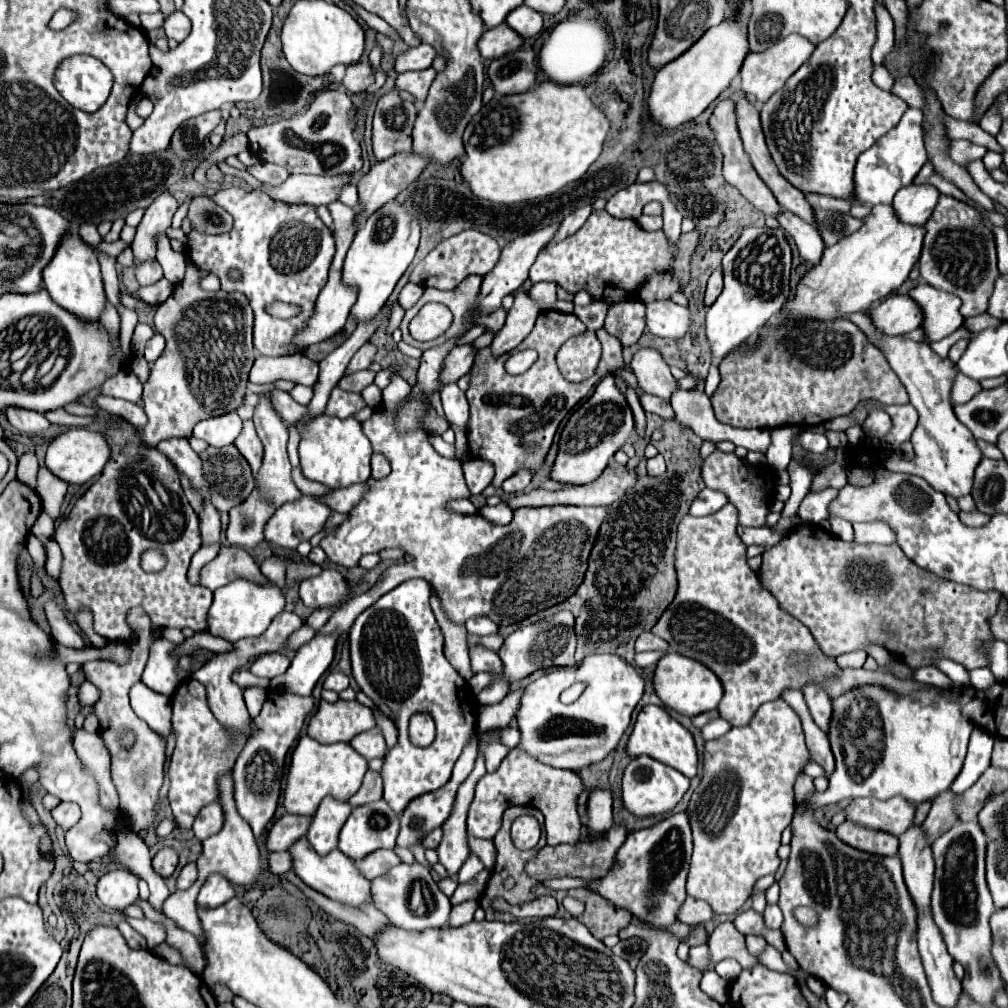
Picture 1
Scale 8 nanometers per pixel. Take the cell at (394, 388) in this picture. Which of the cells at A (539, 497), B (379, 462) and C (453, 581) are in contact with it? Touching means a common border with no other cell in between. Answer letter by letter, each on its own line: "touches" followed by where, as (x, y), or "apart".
A: apart
B: apart
C: touches (385, 411)

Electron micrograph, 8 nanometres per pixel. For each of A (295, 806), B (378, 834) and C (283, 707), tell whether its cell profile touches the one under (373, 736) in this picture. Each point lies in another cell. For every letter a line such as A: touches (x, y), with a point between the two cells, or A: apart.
A: touches (358, 752)
B: apart
C: apart

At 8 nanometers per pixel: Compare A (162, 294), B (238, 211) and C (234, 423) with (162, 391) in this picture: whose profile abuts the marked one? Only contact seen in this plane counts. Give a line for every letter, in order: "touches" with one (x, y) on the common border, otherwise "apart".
A: touches (168, 296)
B: touches (252, 313)
C: touches (211, 417)

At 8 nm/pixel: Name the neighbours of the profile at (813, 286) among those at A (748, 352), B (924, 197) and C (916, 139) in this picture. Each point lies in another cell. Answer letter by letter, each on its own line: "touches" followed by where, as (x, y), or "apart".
A: touches (811, 318)
B: touches (903, 221)
C: touches (881, 203)

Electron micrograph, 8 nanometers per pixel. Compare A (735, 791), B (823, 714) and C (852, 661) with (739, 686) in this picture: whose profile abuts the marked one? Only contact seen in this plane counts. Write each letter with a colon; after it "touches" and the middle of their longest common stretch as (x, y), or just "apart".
A: touches (756, 712)
B: touches (820, 687)
C: touches (845, 667)

